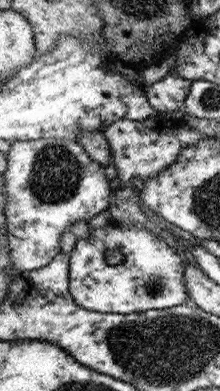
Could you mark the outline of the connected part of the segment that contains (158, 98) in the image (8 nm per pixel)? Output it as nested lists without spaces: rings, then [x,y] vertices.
[[[173,72],[144,88],[151,104],[164,115],[178,111],[184,105],[184,99],[187,99],[188,89],[191,89],[190,80],[181,78]]]

